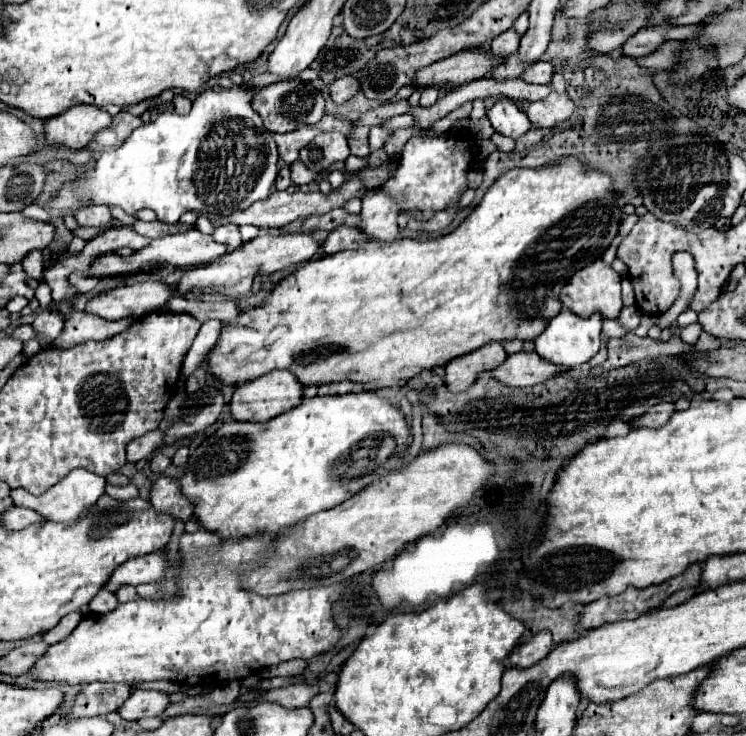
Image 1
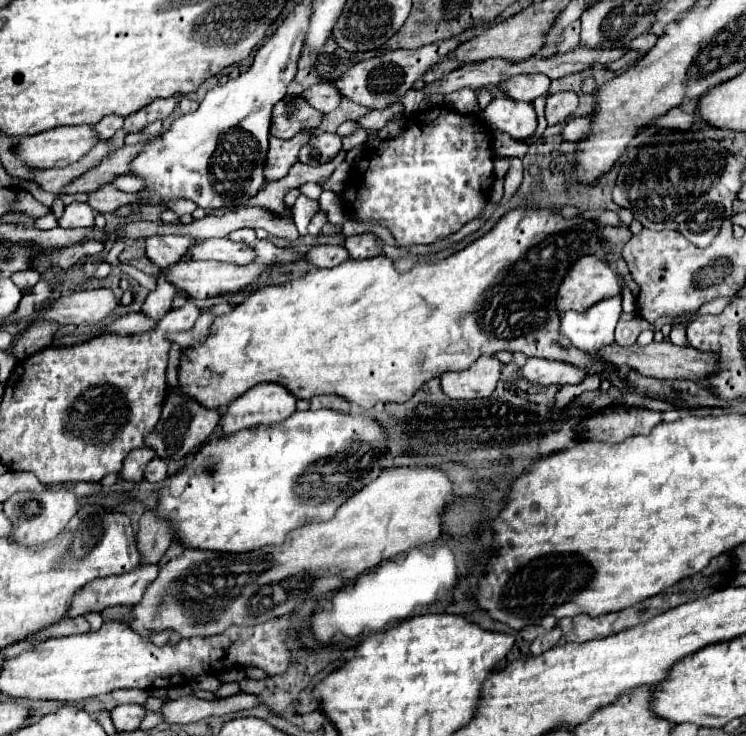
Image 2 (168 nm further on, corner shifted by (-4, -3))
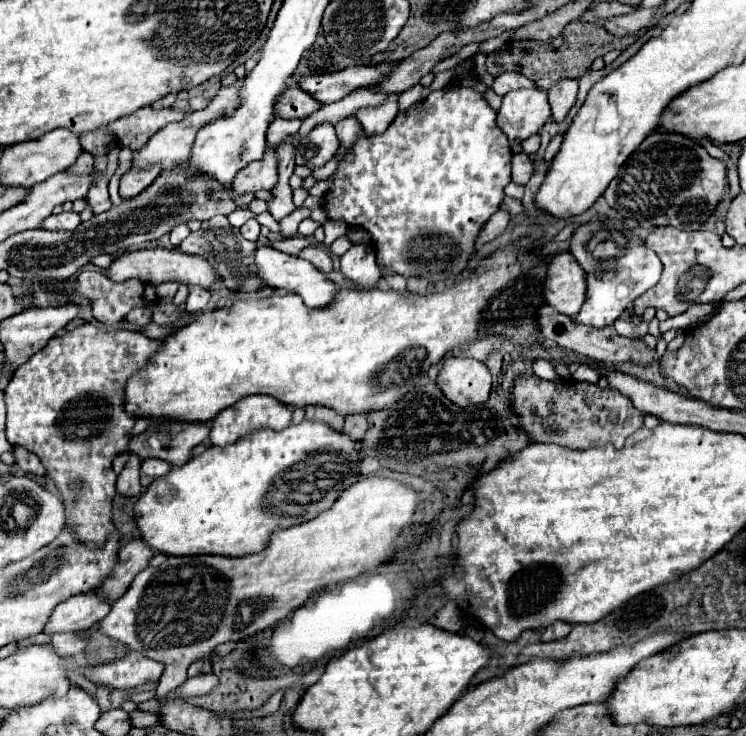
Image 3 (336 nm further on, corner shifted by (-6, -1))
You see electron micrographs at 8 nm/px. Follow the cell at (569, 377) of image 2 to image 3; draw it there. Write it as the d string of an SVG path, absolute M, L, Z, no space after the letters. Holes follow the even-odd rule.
M571 363L571 377L575 381L587 381L587 383L597 383L599 381L599 371L595 367L589 367L587 363Z

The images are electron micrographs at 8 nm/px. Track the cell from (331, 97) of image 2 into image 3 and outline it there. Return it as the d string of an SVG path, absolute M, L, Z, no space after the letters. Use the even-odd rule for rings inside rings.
M293 85L293 87L287 87L279 95L279 99L275 101L275 117L283 117L283 119L305 119L313 111L317 111L319 107L321 107L319 101L311 99L311 95L307 95L297 85Z

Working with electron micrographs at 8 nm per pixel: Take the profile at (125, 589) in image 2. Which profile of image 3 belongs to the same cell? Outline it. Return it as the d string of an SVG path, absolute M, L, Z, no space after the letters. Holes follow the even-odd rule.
M93 591L75 595L55 607L43 633L55 635L55 633L83 631L99 623L103 617L107 617L107 613L109 613L109 603L105 603Z

